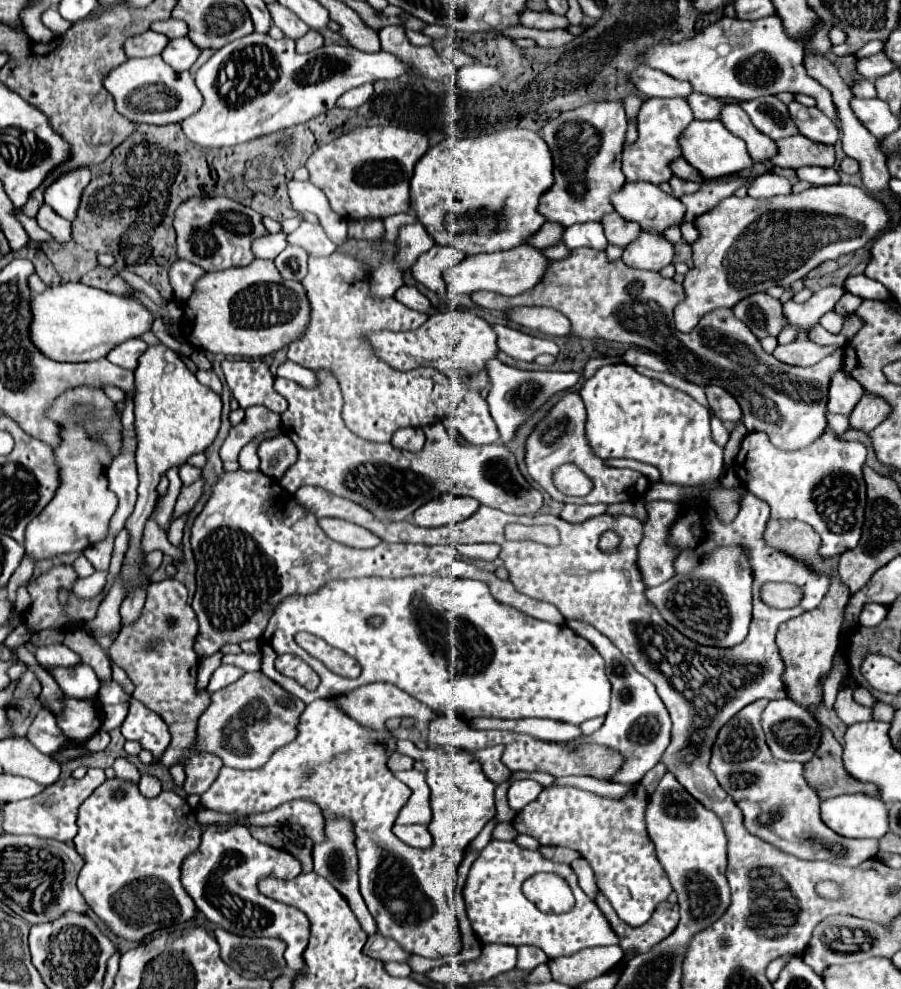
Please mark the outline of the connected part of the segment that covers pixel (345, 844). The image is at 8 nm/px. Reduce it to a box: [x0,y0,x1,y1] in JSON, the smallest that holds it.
[313,816,377,935]

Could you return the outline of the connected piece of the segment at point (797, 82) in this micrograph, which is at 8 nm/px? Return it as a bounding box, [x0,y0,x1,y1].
[641,14,839,126]

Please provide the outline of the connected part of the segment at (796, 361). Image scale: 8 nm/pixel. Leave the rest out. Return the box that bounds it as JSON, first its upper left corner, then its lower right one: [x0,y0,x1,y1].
[775,334,833,368]

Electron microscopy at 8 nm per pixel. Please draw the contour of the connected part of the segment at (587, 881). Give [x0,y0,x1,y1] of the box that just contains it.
[571,858,598,900]

